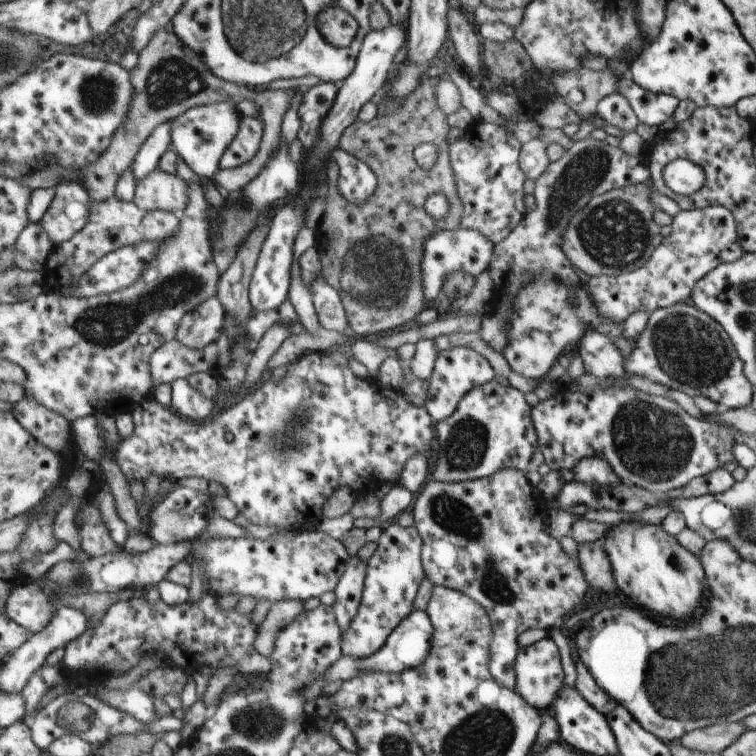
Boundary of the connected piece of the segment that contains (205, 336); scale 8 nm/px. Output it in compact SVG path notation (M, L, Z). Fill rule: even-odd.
M214 295L182 318L176 338L185 346L205 349L222 336L226 315L219 297Z

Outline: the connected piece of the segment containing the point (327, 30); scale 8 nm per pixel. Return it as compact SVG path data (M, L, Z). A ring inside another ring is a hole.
M322 8L315 17L315 28L323 40L341 48L349 46L358 29L357 21L342 8Z

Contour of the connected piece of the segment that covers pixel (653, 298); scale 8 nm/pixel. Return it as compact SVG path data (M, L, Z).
M709 205L702 209L680 210L672 215L669 234L661 239L647 262L631 272L622 272L615 276L599 275L584 278L583 287L590 294L592 303L600 317L609 317L612 321L623 322L631 311L644 310L650 313L659 307L668 307L689 300L693 285L707 272L721 263L735 262L745 253L738 243L736 224L731 212L723 205Z

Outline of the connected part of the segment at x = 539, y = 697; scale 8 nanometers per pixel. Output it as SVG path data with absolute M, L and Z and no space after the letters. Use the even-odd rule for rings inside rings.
M543 637L526 647L518 647L517 660L514 662L514 688L521 698L535 709L545 710L551 706L562 689L564 672L561 668L558 648L551 637Z

